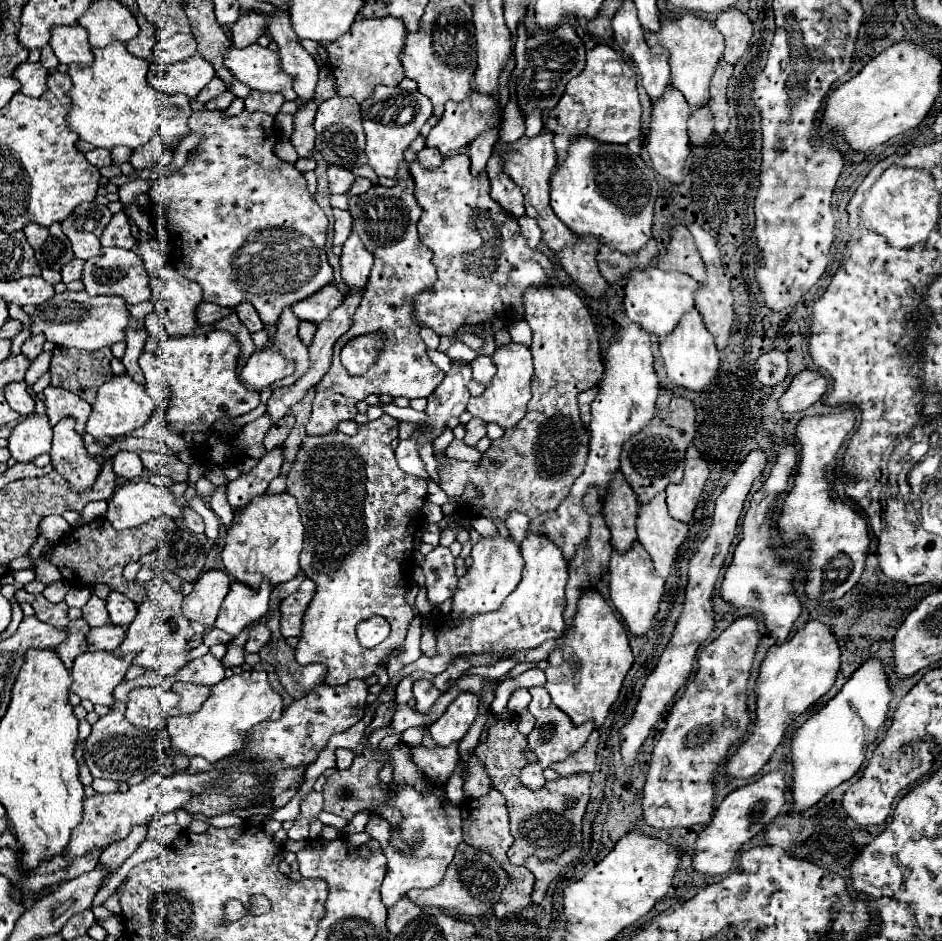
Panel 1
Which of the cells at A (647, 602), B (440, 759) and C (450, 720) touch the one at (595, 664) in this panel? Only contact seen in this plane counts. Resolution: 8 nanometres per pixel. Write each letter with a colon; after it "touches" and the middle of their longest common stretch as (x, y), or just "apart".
A: touches (616, 611)
B: apart
C: apart

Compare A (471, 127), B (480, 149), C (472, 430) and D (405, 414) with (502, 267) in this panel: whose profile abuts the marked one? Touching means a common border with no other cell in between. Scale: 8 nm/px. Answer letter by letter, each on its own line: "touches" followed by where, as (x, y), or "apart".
A: touches (453, 154)
B: touches (470, 168)
C: apart
D: apart

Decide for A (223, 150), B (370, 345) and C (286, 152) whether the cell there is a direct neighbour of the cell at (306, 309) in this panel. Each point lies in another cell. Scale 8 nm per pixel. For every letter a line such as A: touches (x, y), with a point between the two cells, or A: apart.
A: touches (312, 294)
B: apart
C: apart

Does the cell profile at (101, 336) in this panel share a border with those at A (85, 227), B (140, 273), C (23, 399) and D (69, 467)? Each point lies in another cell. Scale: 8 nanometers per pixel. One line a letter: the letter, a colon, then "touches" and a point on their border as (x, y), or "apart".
A: apart
B: touches (106, 295)
C: apart
D: apart

